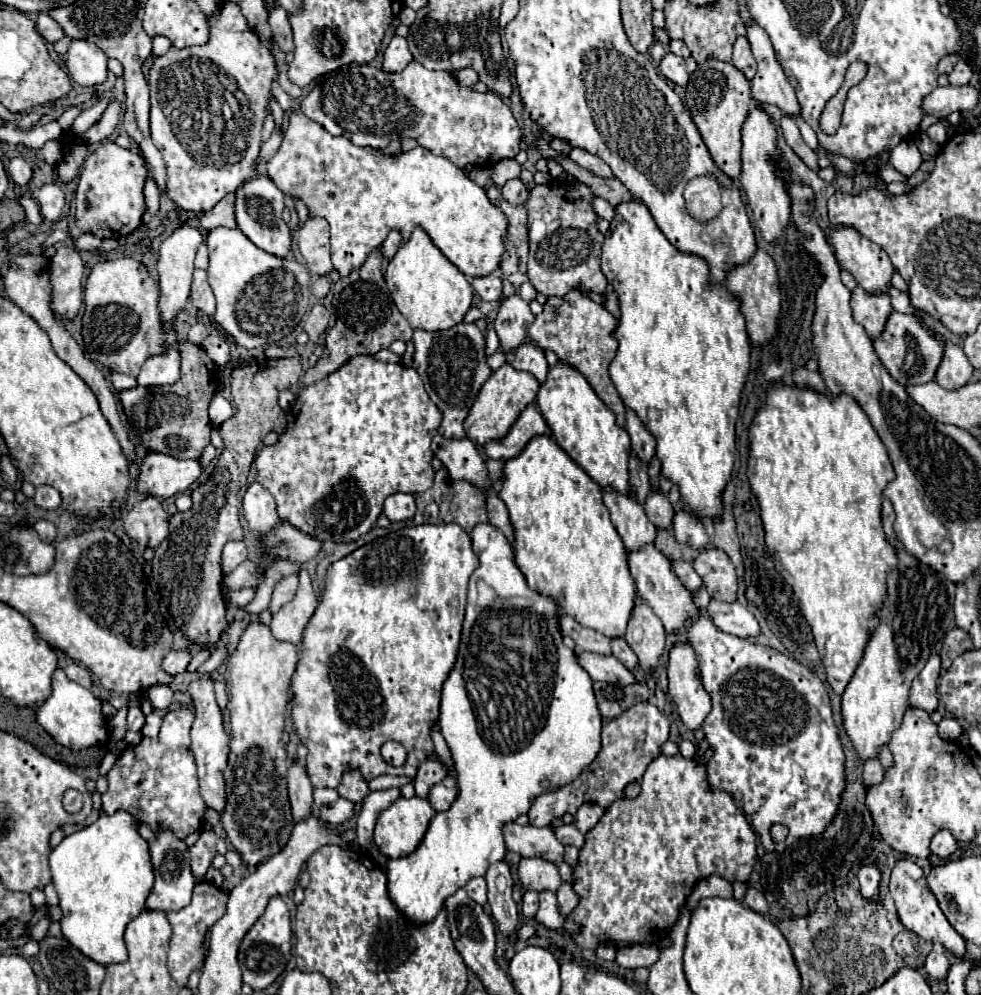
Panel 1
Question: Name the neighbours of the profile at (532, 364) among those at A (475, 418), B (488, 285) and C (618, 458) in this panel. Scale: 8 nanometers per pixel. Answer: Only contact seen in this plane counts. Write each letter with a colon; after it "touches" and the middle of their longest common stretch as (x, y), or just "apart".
A: touches (526, 371)
B: apart
C: touches (546, 376)

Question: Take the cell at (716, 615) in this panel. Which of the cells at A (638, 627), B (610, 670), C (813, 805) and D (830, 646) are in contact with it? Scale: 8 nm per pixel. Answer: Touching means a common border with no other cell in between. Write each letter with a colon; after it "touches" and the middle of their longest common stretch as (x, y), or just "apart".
A: apart
B: apart
C: touches (721, 629)
D: apart

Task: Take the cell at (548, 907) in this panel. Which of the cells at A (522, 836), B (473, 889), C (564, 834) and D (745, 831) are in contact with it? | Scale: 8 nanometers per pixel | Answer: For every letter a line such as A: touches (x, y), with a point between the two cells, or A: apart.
A: apart
B: apart
C: apart
D: touches (574, 923)

